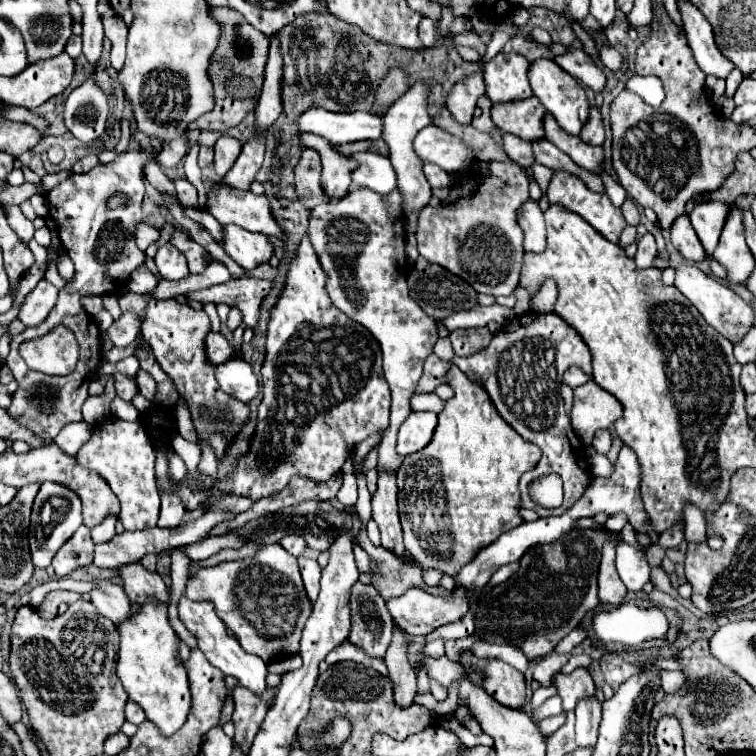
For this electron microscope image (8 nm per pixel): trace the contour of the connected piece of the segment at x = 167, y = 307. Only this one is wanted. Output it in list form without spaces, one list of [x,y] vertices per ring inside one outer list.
[[[176,299],[150,301],[146,305],[144,321],[142,321],[142,327],[140,329],[142,329],[144,339],[150,343],[152,351],[154,351],[154,357],[160,363],[160,367],[172,377],[172,381],[178,387],[178,393],[186,397],[186,403],[190,407],[192,421],[194,421],[194,427],[196,427],[198,437],[202,437],[206,443],[210,443],[214,447],[214,451],[216,451],[216,457],[220,459],[222,453],[224,453],[224,449],[226,449],[226,445],[228,445],[228,441],[240,431],[240,425],[248,419],[250,409],[248,409],[246,403],[240,403],[240,401],[236,401],[236,399],[232,399],[232,397],[228,397],[226,393],[220,391],[218,381],[214,377],[214,367],[204,357],[204,337],[210,331],[210,319],[208,319],[208,315],[204,311],[192,309],[186,303],[178,303]]]

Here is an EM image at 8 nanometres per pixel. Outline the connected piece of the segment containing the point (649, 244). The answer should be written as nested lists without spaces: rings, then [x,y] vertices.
[[[646,233],[640,241],[638,241],[638,251],[634,255],[634,261],[638,267],[652,267],[654,259],[656,259],[656,241],[652,233]]]

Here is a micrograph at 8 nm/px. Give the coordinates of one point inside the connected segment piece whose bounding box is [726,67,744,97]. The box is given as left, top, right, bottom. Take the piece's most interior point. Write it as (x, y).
(733, 80)

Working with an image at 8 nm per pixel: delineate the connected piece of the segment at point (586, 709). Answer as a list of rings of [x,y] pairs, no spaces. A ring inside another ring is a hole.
[[[596,695],[580,699],[576,705],[576,745],[592,747],[596,745],[598,725],[602,719],[602,703]]]

